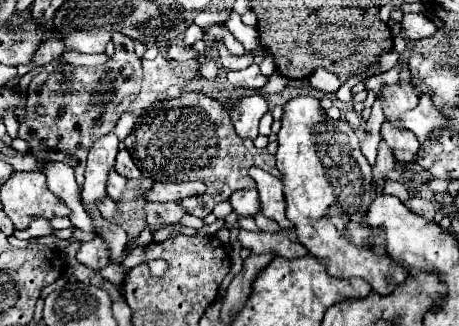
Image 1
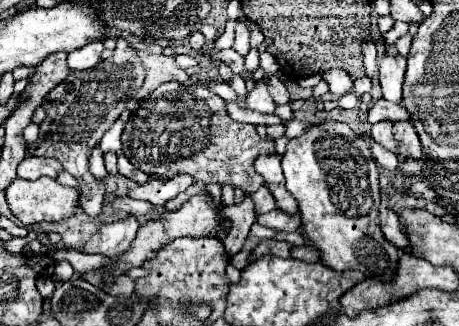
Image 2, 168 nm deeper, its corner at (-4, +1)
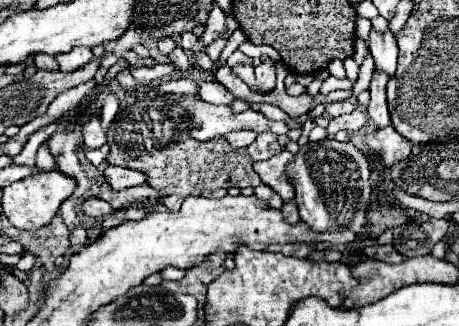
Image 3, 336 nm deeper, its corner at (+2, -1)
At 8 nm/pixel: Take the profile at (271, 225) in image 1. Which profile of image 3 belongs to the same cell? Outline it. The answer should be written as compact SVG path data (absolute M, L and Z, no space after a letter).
M290 200L290 202L286 202L286 204L282 206L282 214L284 214L286 222L290 222L290 224L296 224L296 222L300 220L300 216L298 216L298 206L296 206L296 200Z

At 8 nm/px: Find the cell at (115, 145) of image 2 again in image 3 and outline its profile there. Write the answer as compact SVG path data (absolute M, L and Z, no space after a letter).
M108 92L108 94L104 96L104 100L102 100L102 128L104 128L104 130L108 130L110 122L114 120L114 116L116 116L116 112L118 112L118 106L120 106L118 96L116 96L114 92Z

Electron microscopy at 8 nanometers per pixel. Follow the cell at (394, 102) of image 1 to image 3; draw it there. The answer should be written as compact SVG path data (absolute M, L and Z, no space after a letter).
M370 30L368 48L370 48L370 54L372 54L376 66L378 66L380 70L384 70L388 76L394 76L396 58L398 58L396 36L394 36L390 30L386 30L386 32Z

